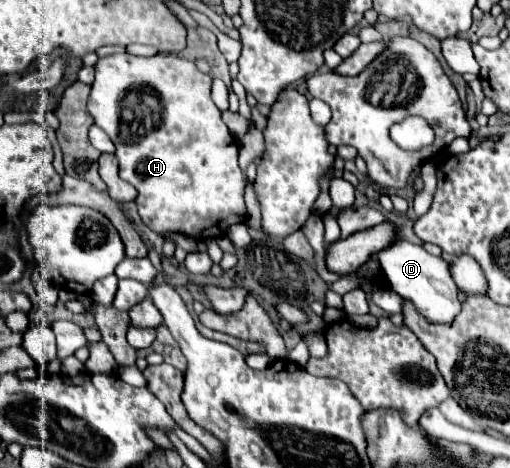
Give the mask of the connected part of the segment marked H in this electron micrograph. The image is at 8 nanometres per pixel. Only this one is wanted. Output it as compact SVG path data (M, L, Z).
M115 53L115 55L103 57L95 65L95 81L91 85L91 95L89 95L89 113L93 115L95 123L109 135L109 139L115 145L115 157L119 161L119 177L125 179L127 183L131 183L139 191L135 203L137 203L139 215L141 215L141 219L147 227L151 227L157 233L177 231L177 233L185 233L189 237L195 237L195 239L203 241L203 239L225 235L225 231L233 223L243 223L245 221L245 201L243 201L245 175L239 169L239 161L237 161L239 145L237 145L237 139L229 133L227 125L223 123L221 111L217 109L217 105L211 99L211 77L201 73L193 61L181 59L177 55L163 55L163 53L153 55L153 57L137 57L137 55L131 55L131 53Z

